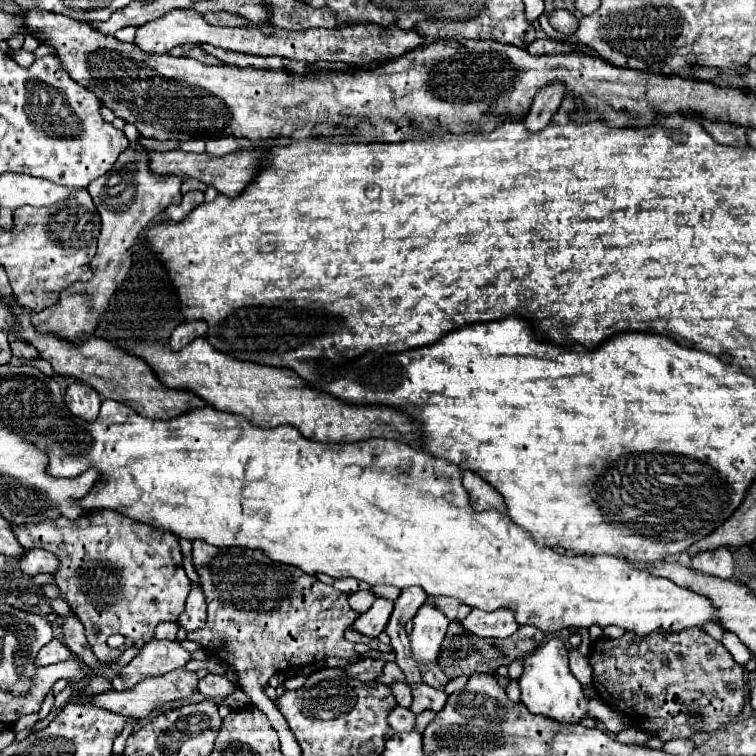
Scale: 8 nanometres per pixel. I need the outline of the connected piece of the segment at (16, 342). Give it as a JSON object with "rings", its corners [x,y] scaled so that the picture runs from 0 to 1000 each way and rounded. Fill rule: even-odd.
{"rings":[[[12,446],[12,459],[15,459],[15,467],[25,475],[36,475],[36,478],[44,478],[52,472],[49,462],[44,462],[41,456],[36,456],[33,451],[28,448],[20,448],[20,446]]]}

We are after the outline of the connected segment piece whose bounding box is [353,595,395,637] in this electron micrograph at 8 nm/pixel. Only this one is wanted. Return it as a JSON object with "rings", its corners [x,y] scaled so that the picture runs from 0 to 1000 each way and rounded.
{"rings":[[[496,787],[496,795],[493,795],[491,806],[483,808],[483,811],[478,811],[470,819],[467,832],[472,832],[475,837],[480,837],[485,843],[499,843],[504,835],[509,835],[515,816],[520,811],[520,800],[522,798],[517,792]]]}

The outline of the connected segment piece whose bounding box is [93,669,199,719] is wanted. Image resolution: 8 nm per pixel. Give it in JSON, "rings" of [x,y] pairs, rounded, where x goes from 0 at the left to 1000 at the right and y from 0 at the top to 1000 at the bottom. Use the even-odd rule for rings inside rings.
{"rings":[[[231,885],[224,888],[218,893],[210,896],[194,896],[187,903],[181,903],[176,911],[165,911],[165,914],[139,914],[126,919],[123,933],[152,940],[152,943],[163,943],[163,946],[173,946],[181,951],[194,951],[200,943],[205,943],[213,933],[226,930],[226,927],[237,927],[237,925],[250,925],[255,919],[261,919],[261,893],[245,885]]]}

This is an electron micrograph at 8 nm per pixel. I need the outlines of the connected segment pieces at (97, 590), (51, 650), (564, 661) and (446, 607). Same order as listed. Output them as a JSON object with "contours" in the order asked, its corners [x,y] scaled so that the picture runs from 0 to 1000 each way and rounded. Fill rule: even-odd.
{"contours":[[[[144,673],[120,676],[99,689],[75,684],[44,694],[17,694],[15,700],[36,729],[52,724],[81,739],[73,774],[112,827],[115,848],[136,877],[152,874],[179,848],[200,845],[208,824],[234,821],[245,806],[253,769],[242,753],[237,713],[224,702]],[[147,840],[163,840],[165,851],[147,858],[139,851]]],[[[70,843],[65,853],[54,856],[54,861],[52,861],[52,866],[49,866],[49,874],[46,874],[46,880],[78,877],[78,874],[83,874],[83,872],[94,872],[94,869],[97,869],[94,858],[91,858],[91,856],[89,856],[89,853],[86,853],[81,845]]],[[[739,843],[721,845],[710,858],[705,858],[705,864],[697,864],[694,869],[689,869],[689,877],[692,877],[692,890],[687,896],[689,930],[702,943],[716,943],[716,946],[737,951],[747,959],[763,956],[769,948],[787,948],[787,951],[798,954],[803,966],[810,970],[824,964],[821,943],[816,943],[815,938],[800,933],[795,925],[774,922],[769,903],[753,888],[753,856],[747,853],[745,845],[739,845]]],[[[573,790],[567,792],[594,821],[610,821],[620,813],[623,803],[610,798],[610,795],[602,795],[602,792],[594,792],[594,790]]]]}

